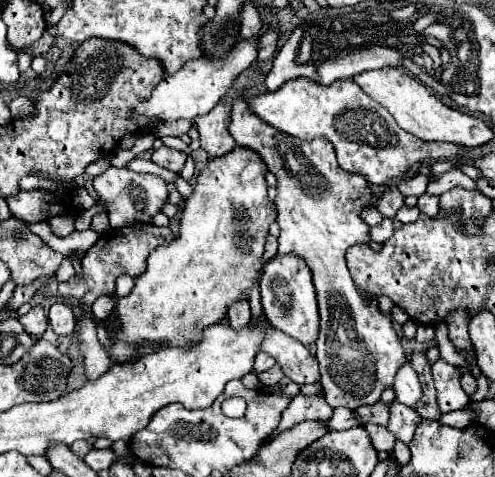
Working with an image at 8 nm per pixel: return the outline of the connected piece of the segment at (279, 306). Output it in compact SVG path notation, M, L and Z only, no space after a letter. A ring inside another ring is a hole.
M276 255L274 259L270 259L270 263L264 265L264 275L260 279L260 301L264 319L272 327L294 337L306 347L316 343L320 329L318 303L310 279L310 269L306 267L306 263L302 263L302 259L298 259L296 255Z

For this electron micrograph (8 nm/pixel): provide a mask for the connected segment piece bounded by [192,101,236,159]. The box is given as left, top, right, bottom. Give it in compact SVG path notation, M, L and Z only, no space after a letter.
M220 101L210 113L200 115L192 121L200 133L200 147L208 153L210 159L230 153L236 143L228 133L230 125L230 105Z

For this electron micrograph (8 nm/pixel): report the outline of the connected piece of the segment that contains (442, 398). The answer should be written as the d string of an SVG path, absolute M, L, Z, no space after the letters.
M438 359L432 365L432 375L434 375L434 385L436 385L436 393L438 393L436 399L438 399L440 411L450 413L450 411L464 409L470 399L460 387L458 367L448 365L444 359Z

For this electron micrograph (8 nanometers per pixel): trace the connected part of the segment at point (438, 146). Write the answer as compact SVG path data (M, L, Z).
M296 79L284 83L274 93L248 97L246 103L262 121L292 137L326 137L334 145L338 165L346 171L366 175L366 179L374 185L396 181L394 177L406 177L406 173L416 167L416 163L452 159L466 149L453 143L424 142L414 135L408 135L402 127L398 127L394 117L380 103L368 97L352 79L332 85L310 83L310 79Z

